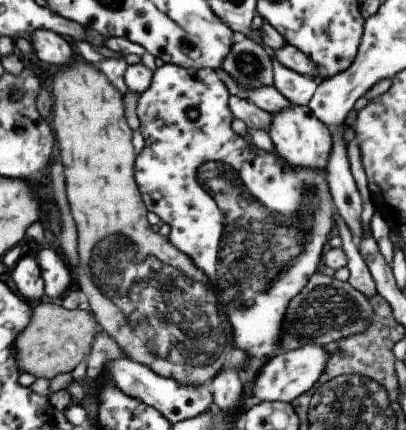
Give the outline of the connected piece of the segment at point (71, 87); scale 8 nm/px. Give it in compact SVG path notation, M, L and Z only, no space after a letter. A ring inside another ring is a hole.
M80 56L74 61L65 65L53 79L51 126L56 138L56 155L65 167L67 201L77 231L79 265L74 282L84 296L84 307L95 317L100 330L119 345L125 358L149 367L161 377L171 377L181 385L209 385L226 366L227 353L235 348L233 329L225 315L219 317L217 299L207 285L207 275L191 257L155 233L147 220L148 210L135 182L136 156L132 130L125 117L124 97L99 71L97 64L88 63ZM221 319L229 331L221 327Z

